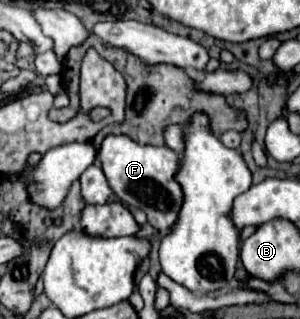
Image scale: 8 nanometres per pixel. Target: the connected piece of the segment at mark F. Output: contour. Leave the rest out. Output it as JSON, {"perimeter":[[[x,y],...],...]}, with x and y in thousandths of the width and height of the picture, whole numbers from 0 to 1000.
{"perimeter":[[[360,420],[340,439],[320,495],[340,514],[340,539],[387,627],[427,652],[467,652],[493,677],[493,702],[520,721],[560,721],[587,696],[607,639],[600,577],[580,564],[587,476],[547,458],[473,458],[420,420]]]}

